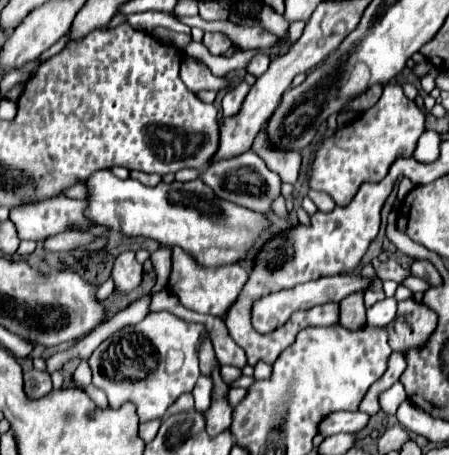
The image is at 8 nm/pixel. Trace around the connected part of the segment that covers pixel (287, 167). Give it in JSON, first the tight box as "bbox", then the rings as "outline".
{"bbox":[253,130,301,184],"outline":[[[265,130],[259,132],[259,136],[253,142],[253,150],[267,162],[267,166],[277,172],[281,176],[283,182],[295,184],[299,178],[299,170],[301,170],[301,154],[297,150],[289,150],[289,152],[279,152],[279,150],[271,150]]]}

